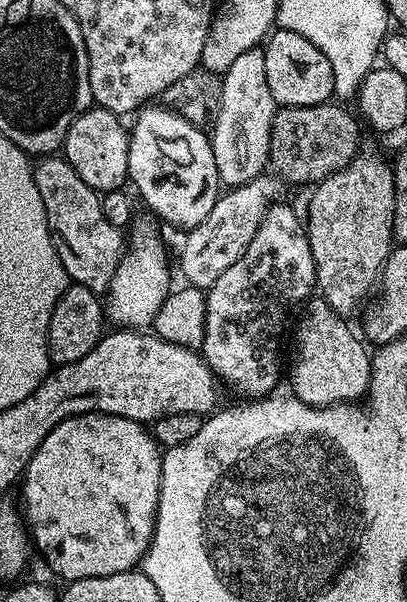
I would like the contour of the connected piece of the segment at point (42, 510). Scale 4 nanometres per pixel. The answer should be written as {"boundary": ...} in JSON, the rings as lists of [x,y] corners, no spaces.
{"boundary":[[[72,415],[50,431],[49,437],[29,458],[20,484],[21,495],[25,498],[23,515],[31,528],[31,543],[45,554],[46,565],[57,567],[65,581],[134,570],[145,558],[153,536],[161,488],[162,454],[162,448],[142,424],[118,415]]]}

